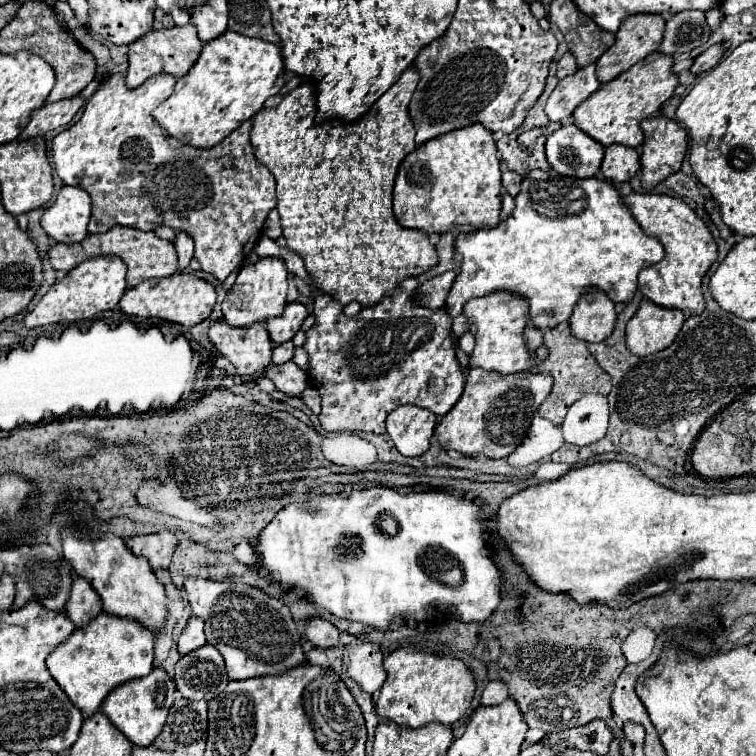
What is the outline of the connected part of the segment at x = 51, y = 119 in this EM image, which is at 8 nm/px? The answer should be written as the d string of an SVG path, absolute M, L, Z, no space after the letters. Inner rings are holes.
M74 96L68 100L60 100L54 104L44 104L42 108L32 112L32 120L28 122L28 126L20 132L20 138L36 138L36 136L44 136L46 132L58 130L58 128L66 128L72 118L76 116L76 112L84 106L84 98Z

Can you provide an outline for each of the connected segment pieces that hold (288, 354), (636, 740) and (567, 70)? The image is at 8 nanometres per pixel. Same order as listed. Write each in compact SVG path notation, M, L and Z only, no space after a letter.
M292 342L276 344L276 346L274 346L274 350L272 350L272 362L274 362L274 364L288 362L288 360L292 358L292 352L294 352L294 344L292 344Z
M624 722L624 736L634 744L634 746L644 746L644 728L634 722Z
M566 52L566 54L556 62L556 76L558 76L558 78L566 78L566 76L574 74L574 68L578 68L578 66L576 66L576 60L574 60L574 56L572 56L570 52Z

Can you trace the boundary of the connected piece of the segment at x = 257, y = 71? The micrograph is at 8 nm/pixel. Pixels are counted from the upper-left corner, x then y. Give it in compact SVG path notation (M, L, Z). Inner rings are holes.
M228 30L204 44L198 62L178 78L172 96L152 116L172 138L194 148L212 148L242 122L250 120L266 98L279 93L286 82L282 70L282 48L278 44Z

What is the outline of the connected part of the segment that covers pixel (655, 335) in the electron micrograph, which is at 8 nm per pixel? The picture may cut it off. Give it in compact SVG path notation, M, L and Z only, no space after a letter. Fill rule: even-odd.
M642 298L636 314L626 326L626 342L630 352L646 356L664 350L674 342L678 330L682 328L686 314L678 308L662 308L646 298Z

